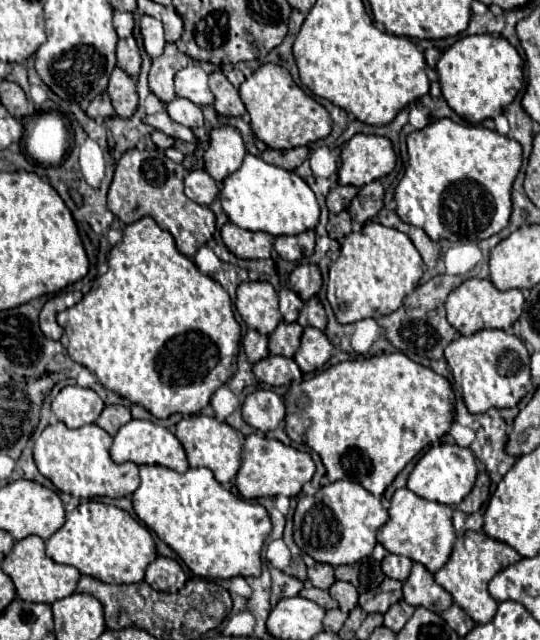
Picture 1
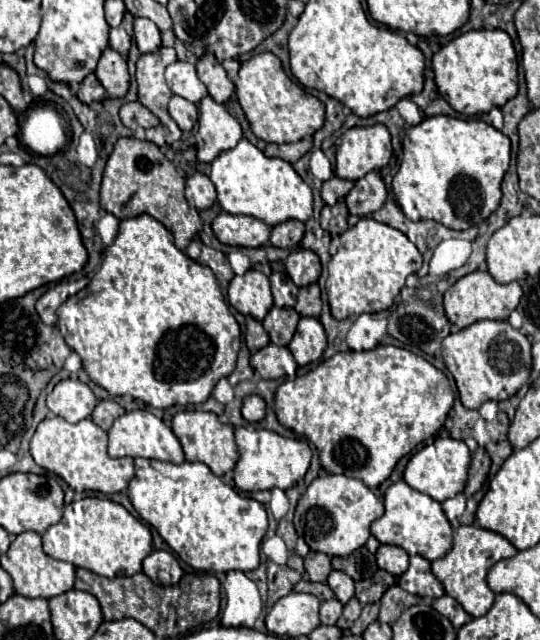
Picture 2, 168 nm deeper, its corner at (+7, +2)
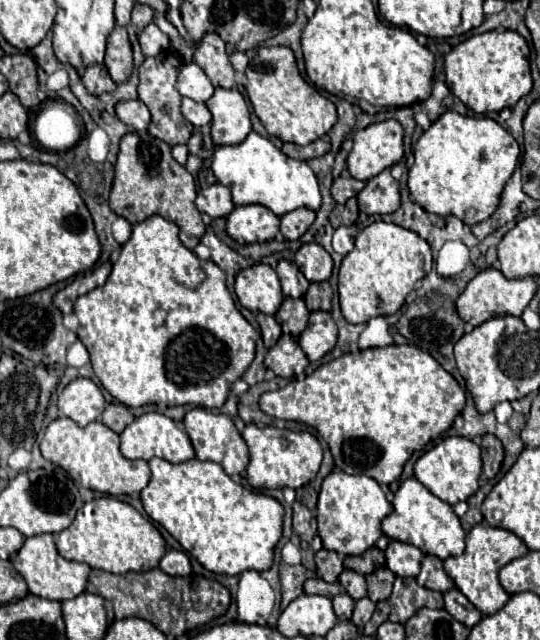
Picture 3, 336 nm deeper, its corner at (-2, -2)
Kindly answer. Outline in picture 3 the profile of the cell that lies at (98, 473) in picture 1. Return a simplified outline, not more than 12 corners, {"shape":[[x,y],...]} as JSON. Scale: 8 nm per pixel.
{"shape":[[53,420],[41,454],[77,486],[125,496],[151,470],[101,422]]}

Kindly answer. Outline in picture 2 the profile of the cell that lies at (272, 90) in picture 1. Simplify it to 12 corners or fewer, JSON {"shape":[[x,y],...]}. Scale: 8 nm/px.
{"shape":[[272,52],[242,62],[238,102],[260,140],[298,142],[324,104]]}

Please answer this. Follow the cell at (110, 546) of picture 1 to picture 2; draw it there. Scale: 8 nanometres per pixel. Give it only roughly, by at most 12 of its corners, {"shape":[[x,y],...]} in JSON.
{"shape":[[68,504],[44,552],[106,578],[134,576],[152,534],[122,504]]}

